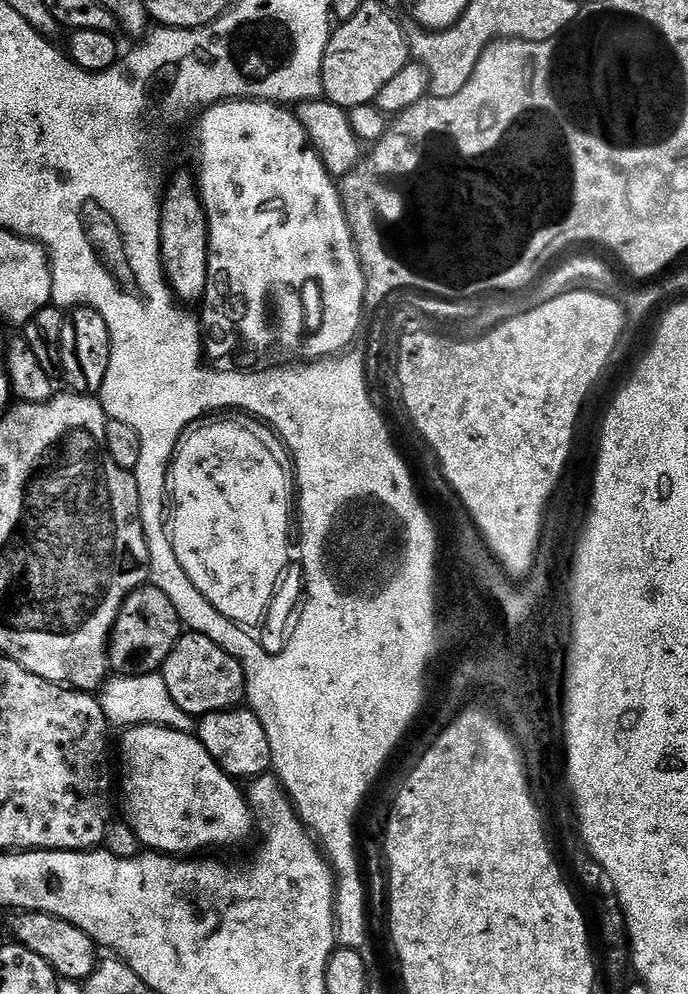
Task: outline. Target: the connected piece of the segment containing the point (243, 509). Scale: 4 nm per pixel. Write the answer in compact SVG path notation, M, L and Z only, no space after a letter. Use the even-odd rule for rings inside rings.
M203 419L180 433L174 455L170 461L170 539L174 546L174 558L178 558L178 566L186 570L186 578L194 582L198 594L218 610L218 614L226 614L230 622L242 623L248 627L256 623L263 615L264 607L268 604L268 598L272 596L272 584L276 581L276 572L280 572L280 564L284 564L284 532L288 532L288 476L280 472L280 464L272 460L272 452L278 450L276 440L268 436L266 426L248 424L248 420L228 420L215 423Z

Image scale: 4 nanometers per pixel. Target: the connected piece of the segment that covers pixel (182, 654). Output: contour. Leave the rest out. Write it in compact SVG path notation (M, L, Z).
M185 631L181 635L164 662L162 675L170 690L170 698L174 698L174 702L178 702L178 706L182 706L182 710L193 718L235 708L243 701L240 699L246 696L244 671L238 658L197 632Z

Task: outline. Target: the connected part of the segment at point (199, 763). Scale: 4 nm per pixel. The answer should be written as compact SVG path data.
M140 724L136 728L129 728L123 733L120 740L120 768L118 764L118 792L124 795L124 815L123 819L132 828L134 834L140 840L145 849L158 852L166 856L179 856L181 858L191 857L193 854L204 854L207 848L236 848L239 844L244 844L248 839L254 836L254 817L252 810L248 806L245 793L239 788L237 781L233 777L227 776L210 758L206 746L202 746L199 735L190 732L179 732L170 730L162 726L153 724Z

